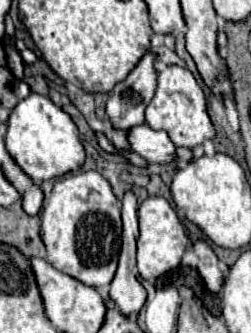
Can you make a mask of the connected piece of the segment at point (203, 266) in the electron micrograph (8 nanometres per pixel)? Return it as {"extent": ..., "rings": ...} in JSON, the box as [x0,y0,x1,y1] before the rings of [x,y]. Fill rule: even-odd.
{"extent":[194,238,224,292],"rings":[[[204,238],[194,242],[194,254],[198,256],[198,272],[204,278],[208,290],[218,292],[222,288],[224,268],[218,264],[216,254],[212,252],[212,248],[208,246],[208,242]]]}

